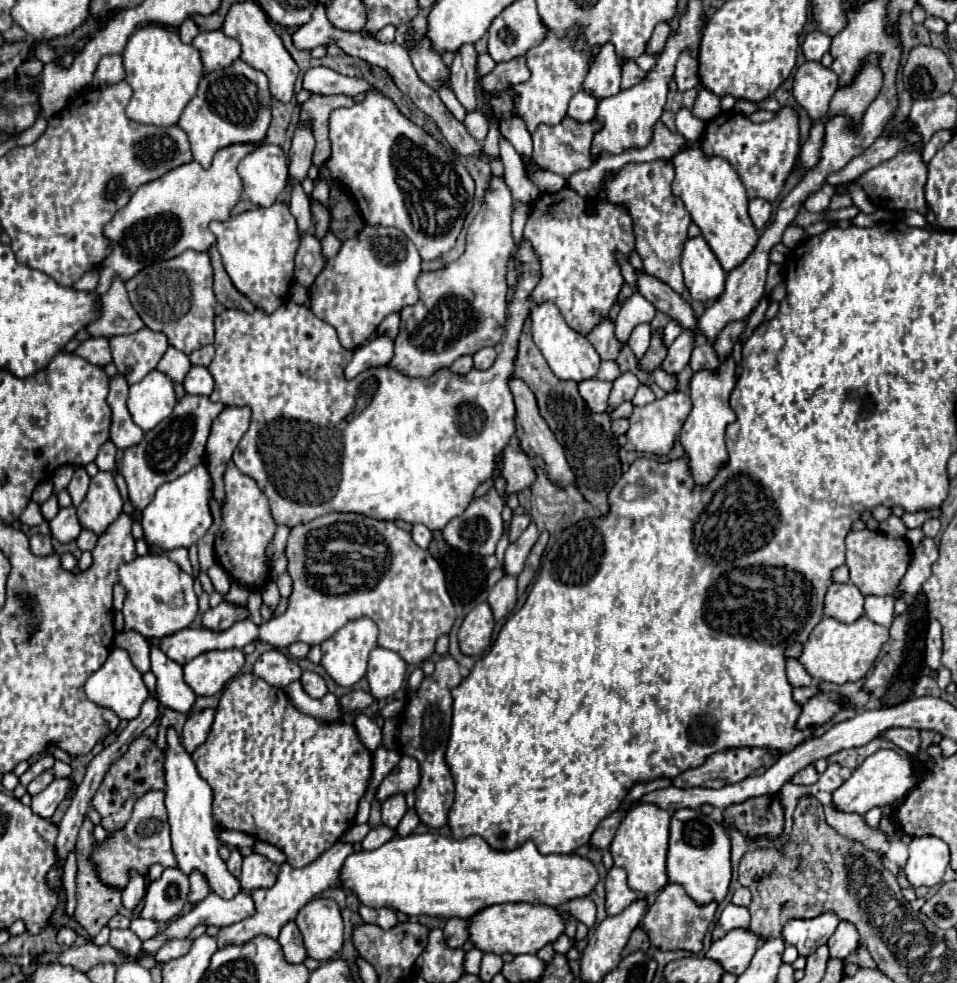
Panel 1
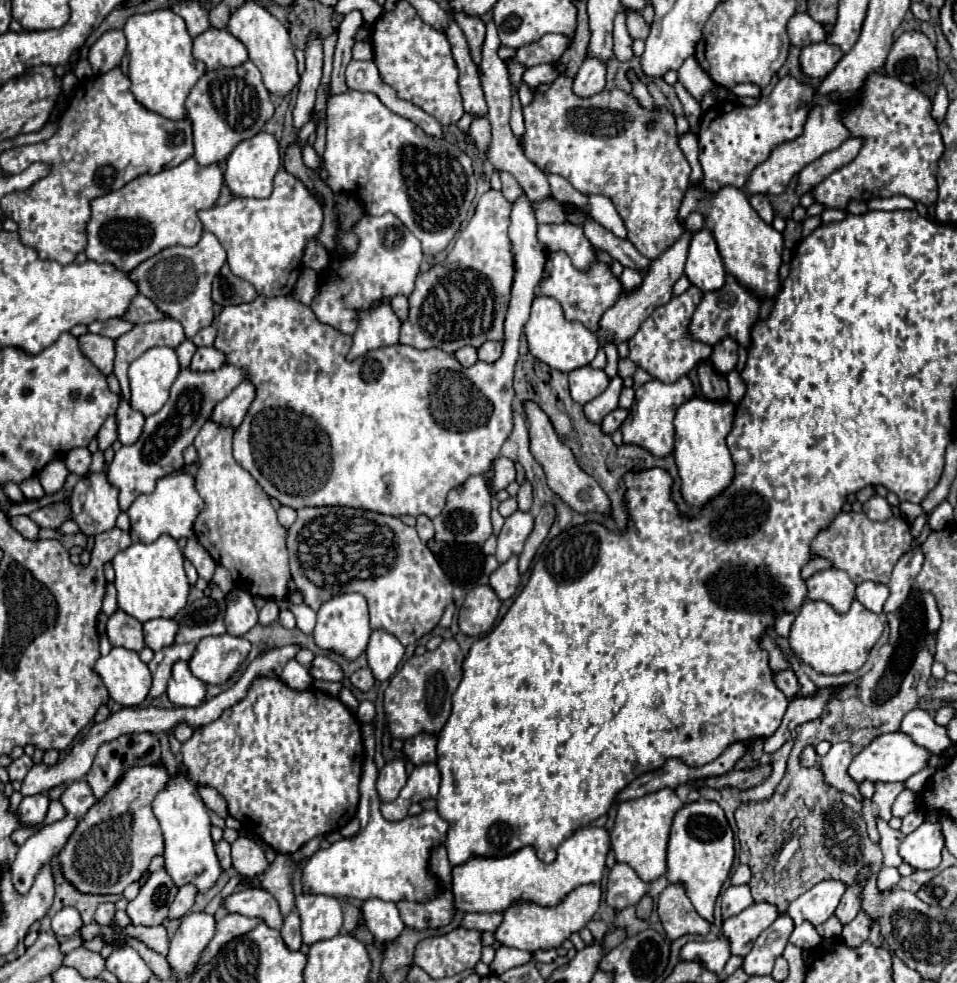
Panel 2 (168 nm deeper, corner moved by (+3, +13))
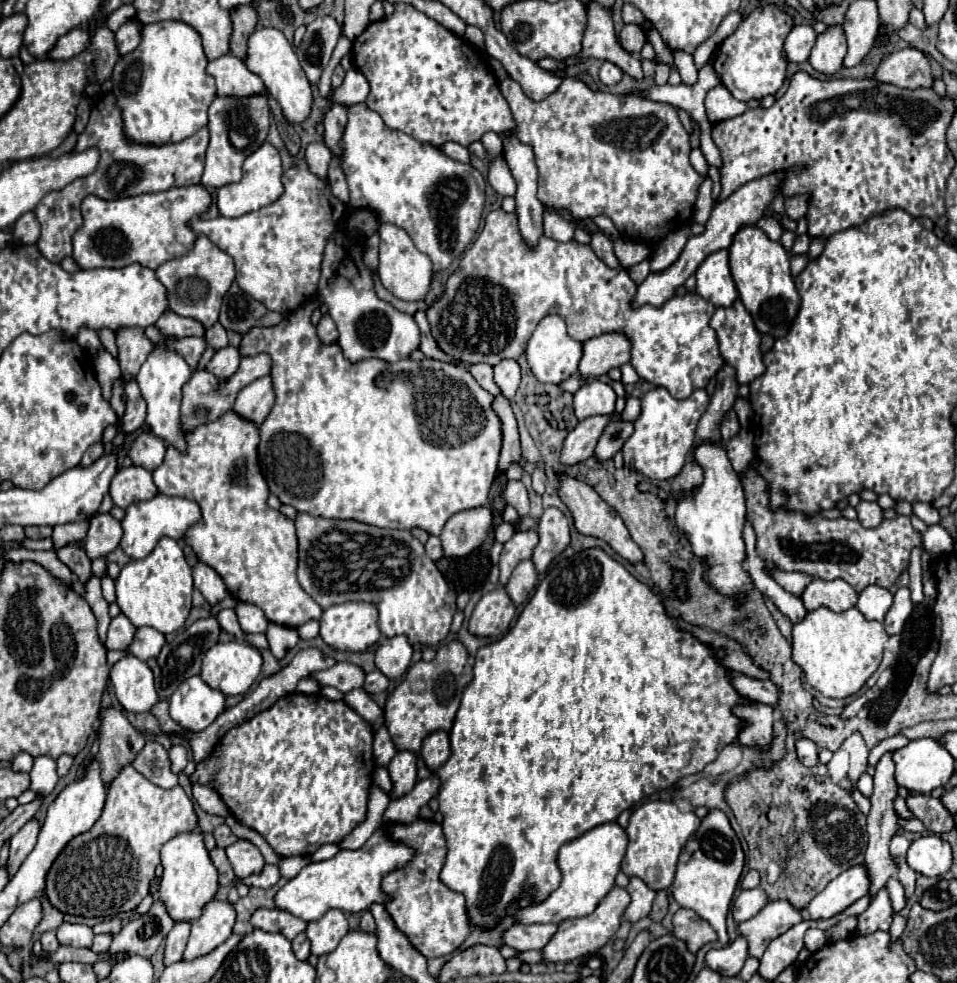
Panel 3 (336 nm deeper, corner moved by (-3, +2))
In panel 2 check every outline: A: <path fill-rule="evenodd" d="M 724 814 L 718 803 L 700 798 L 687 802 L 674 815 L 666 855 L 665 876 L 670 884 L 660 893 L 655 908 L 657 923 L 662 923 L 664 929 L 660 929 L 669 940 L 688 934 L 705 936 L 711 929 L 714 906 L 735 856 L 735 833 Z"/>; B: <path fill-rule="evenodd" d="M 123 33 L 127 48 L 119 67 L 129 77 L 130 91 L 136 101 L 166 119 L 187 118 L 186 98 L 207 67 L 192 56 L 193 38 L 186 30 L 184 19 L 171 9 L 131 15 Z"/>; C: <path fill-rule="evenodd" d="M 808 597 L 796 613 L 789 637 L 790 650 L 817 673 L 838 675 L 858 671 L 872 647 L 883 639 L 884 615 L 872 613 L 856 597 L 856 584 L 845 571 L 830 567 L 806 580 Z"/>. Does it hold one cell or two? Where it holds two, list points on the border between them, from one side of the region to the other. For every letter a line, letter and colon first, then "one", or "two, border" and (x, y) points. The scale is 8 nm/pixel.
A: two, border (670, 883), (679, 881), (683, 885), (685, 894), (693, 908), (710, 922)
B: one
C: two, border (854, 598), (850, 603), (849, 609), (844, 613), (836, 611), (824, 600), (807, 600)

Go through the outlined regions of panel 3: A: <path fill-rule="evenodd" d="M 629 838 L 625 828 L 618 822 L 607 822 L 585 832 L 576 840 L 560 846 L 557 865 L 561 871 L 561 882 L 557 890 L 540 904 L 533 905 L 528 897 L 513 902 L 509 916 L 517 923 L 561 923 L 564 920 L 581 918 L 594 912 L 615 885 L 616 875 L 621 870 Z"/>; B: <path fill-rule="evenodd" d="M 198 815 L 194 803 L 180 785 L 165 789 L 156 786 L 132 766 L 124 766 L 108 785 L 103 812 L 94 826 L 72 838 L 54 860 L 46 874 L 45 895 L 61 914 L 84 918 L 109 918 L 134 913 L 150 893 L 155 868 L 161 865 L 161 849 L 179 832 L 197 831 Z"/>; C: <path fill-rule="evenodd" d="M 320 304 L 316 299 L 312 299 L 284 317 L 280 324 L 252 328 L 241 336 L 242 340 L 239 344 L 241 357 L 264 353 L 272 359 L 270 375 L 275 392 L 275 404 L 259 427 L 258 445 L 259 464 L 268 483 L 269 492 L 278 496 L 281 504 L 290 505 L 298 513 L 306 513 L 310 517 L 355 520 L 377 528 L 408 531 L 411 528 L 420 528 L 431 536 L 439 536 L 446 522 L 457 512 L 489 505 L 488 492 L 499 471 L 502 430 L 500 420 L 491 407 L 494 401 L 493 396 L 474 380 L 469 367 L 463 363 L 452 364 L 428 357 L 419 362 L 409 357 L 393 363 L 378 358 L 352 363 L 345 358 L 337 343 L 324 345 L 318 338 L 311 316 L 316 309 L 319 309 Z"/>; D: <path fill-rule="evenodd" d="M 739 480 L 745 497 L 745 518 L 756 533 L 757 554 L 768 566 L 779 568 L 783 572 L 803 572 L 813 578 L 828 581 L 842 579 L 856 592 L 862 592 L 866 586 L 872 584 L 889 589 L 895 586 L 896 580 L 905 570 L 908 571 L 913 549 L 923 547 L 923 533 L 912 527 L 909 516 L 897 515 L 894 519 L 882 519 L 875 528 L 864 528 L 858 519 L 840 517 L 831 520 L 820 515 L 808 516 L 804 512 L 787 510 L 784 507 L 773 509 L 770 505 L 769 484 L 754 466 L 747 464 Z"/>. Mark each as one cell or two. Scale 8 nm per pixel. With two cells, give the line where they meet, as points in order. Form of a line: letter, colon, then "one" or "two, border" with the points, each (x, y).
A: one
B: one
C: one
D: one

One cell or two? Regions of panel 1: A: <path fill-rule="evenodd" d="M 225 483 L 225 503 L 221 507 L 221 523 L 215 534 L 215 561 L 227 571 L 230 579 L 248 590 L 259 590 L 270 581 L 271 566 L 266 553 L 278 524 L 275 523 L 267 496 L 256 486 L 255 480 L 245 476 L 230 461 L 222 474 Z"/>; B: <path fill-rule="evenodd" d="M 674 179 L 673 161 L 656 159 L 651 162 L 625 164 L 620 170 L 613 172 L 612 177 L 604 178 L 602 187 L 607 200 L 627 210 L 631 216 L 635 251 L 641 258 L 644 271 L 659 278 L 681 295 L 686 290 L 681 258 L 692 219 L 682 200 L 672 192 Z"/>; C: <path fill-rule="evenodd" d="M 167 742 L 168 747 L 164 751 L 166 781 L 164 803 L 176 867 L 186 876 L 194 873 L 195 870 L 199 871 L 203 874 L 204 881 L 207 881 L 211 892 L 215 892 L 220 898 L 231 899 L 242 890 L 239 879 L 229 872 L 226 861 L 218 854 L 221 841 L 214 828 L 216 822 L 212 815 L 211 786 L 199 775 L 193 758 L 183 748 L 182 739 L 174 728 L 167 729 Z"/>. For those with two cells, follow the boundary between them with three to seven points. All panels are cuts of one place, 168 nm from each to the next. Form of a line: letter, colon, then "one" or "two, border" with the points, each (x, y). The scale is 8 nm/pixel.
A: one
B: one
C: one

